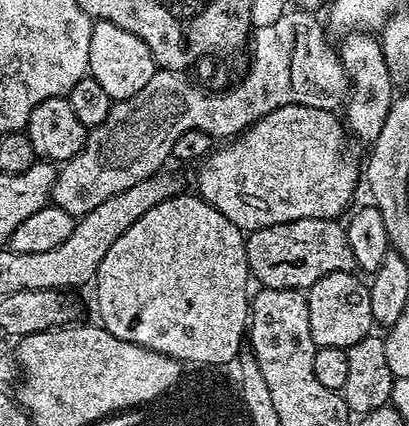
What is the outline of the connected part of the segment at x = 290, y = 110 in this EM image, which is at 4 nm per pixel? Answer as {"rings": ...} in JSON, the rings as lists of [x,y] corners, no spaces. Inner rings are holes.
{"rings":[[[299,104],[280,106],[237,138],[223,143],[226,144],[223,148],[215,147],[201,161],[197,195],[220,210],[228,222],[246,234],[280,222],[296,222],[300,218],[338,220],[341,212],[345,213],[351,207],[350,199],[358,188],[358,182],[360,186],[360,164],[346,157],[346,140],[348,132],[337,111],[316,110],[316,106]]]}

